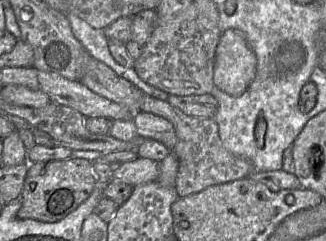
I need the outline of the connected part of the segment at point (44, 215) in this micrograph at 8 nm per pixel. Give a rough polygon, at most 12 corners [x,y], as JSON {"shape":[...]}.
{"shape":[[93,162],[29,163],[19,219],[56,222],[98,186]]}

